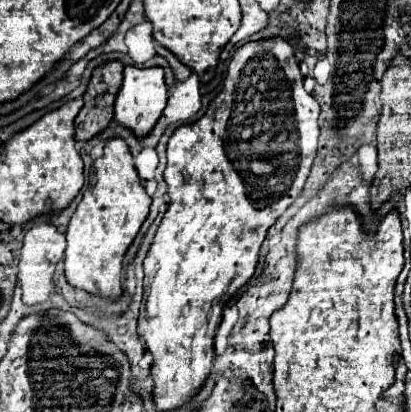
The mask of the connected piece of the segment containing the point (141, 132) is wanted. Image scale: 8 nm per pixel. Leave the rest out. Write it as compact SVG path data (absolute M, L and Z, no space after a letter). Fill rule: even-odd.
M126 67L124 83L114 103L114 119L118 125L130 129L138 139L142 139L154 129L156 121L162 115L162 109L166 107L166 101L168 101L168 89L164 83L164 71L160 67L150 67L150 69Z

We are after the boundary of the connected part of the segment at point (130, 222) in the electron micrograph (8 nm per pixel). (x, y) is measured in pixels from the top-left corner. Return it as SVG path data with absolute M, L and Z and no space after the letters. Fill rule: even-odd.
M118 137L106 141L104 155L94 161L94 177L96 183L84 191L66 231L66 281L74 289L84 289L92 295L116 301L124 293L122 261L150 213L150 197L134 169L134 157L128 145Z

